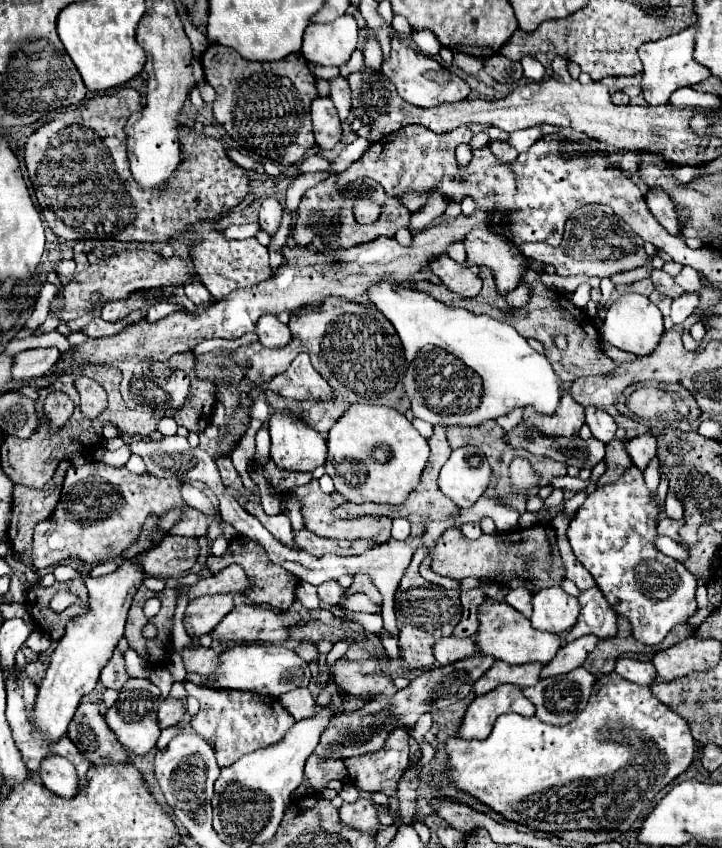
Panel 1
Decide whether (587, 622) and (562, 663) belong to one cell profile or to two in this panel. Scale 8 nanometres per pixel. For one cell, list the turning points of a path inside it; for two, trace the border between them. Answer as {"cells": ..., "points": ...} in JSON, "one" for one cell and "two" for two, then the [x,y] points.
{"cells":"two","points":[[562,645],[570,644],[572,643],[572,641],[575,641],[580,637],[585,637],[586,635],[598,636],[598,639],[600,641]]}

